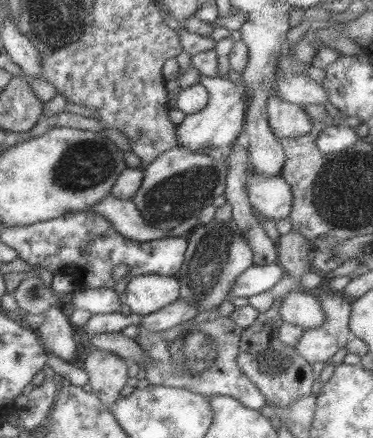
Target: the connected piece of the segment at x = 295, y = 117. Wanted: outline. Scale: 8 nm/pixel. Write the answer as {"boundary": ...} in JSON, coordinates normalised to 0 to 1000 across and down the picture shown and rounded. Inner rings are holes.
{"boundary":[[[727,215],[716,224],[716,274],[745,315],[794,313],[831,299],[836,274],[802,240],[786,240]]]}

